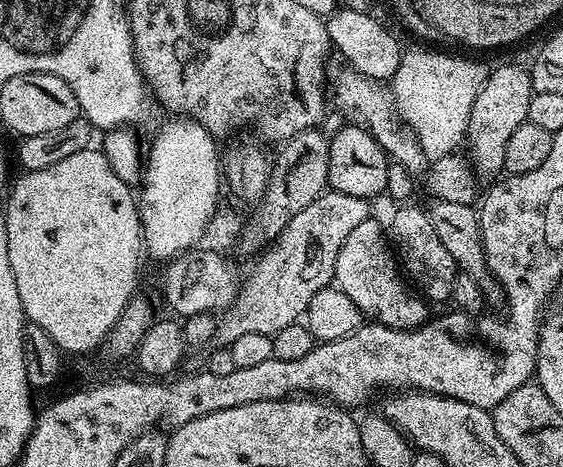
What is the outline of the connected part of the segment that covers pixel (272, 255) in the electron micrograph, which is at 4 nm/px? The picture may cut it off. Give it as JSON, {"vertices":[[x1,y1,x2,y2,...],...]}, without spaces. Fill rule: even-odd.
{"vertices":[[327,191,318,196,316,203,304,207,300,215,292,215,282,234,261,250,254,270,241,282,237,299,221,314,217,344,228,347,240,335,253,333,273,337,297,322,305,314,308,303,312,303,316,291,334,281,336,255,340,255,340,247,344,247,349,233,360,227,360,223,371,220,370,205,365,197]]}

